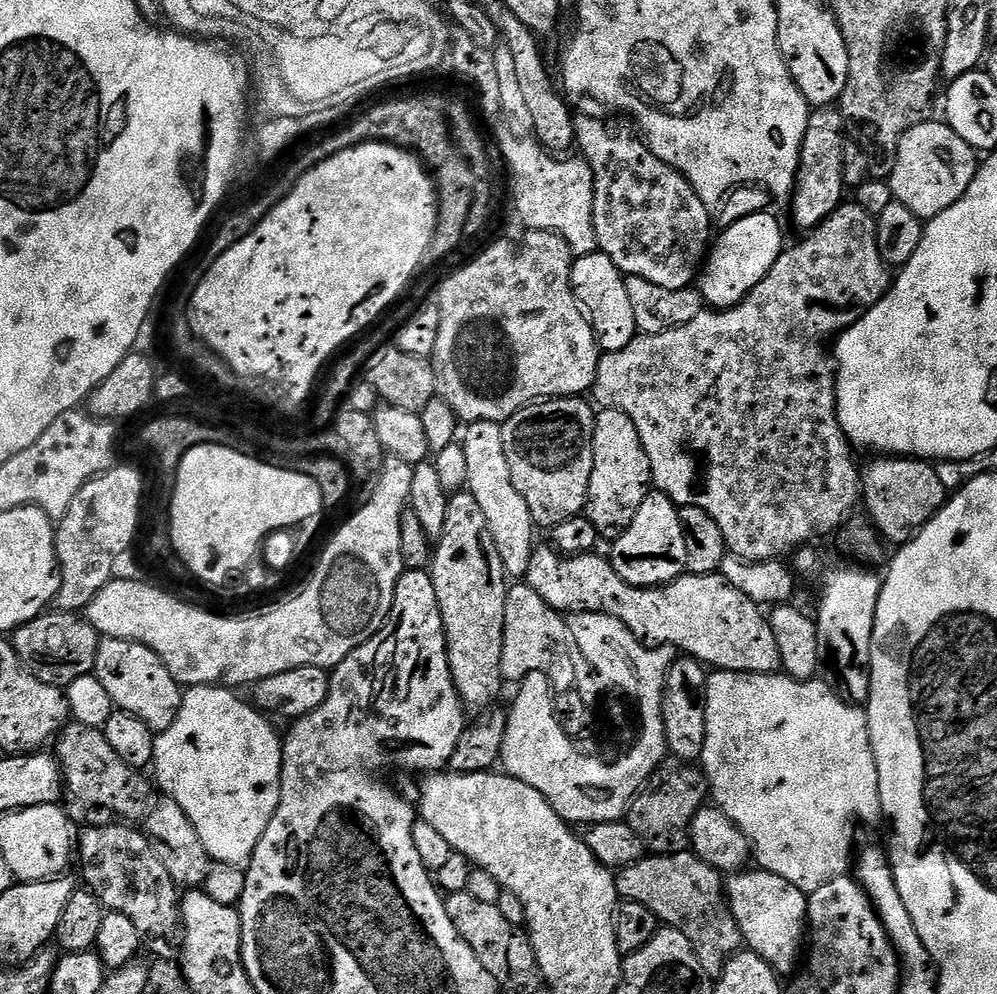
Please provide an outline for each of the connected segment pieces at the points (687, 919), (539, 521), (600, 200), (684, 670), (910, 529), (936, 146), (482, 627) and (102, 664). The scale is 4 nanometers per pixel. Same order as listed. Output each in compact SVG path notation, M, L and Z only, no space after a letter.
M677 850L667 854L645 855L644 859L633 864L627 864L626 867L619 869L615 873L615 877L616 895L621 901L642 902L642 906L654 910L654 914L659 918L661 925L676 928L682 934L686 934L686 938L690 938L690 942L694 946L694 950L708 976L719 977L724 967L728 965L728 961L741 951L742 941L738 922L728 904L725 881L722 879L721 873L706 862L699 860L692 851Z
M561 396L533 402L504 421L502 446L506 450L506 462L510 462L510 478L514 482L514 490L518 490L526 506L530 506L530 518L537 529L554 529L558 522L566 522L566 518L583 513L590 486L590 470L594 470L592 439L595 425L596 412L593 405L579 396Z
M577 115L575 121L575 147L577 149L580 147L579 155L591 166L592 173L594 174L594 230L596 231L597 249L607 254L610 262L614 262L614 266L618 266L618 270L624 273L625 277L637 276L638 278L646 278L646 282L654 282L654 286L666 286L666 290L682 290L689 287L697 279L698 273L701 271L702 265L710 251L708 239L712 236L712 224L714 228L713 213L702 202L702 198L698 198L694 186L690 186L687 178L678 170L670 167L666 162L662 162L662 158L655 156L648 149L647 143L631 127L629 127L630 129L611 128L610 125L603 124L602 121L595 120L592 116Z
M681 655L670 666L664 683L662 722L666 726L668 751L681 762L699 761L706 742L706 686L709 673L705 665L690 656Z
M881 455L862 468L862 504L868 507L867 519L885 541L893 546L907 544L950 495L938 478L936 464L911 456Z
M925 122L914 126L904 135L898 146L896 161L892 163L890 177L893 197L898 202L902 202L902 206L914 210L917 218L925 222L932 220L938 214L942 214L942 210L954 206L954 202L958 202L958 198L962 198L962 194L966 194L978 167L976 149L970 147L962 138L958 138L956 131L946 122L932 123Z
M461 490L449 495L446 526L442 526L442 534L434 544L430 575L434 582L434 594L438 598L438 610L442 614L450 674L454 678L460 700L468 710L491 709L499 701L496 699L500 696L500 687L506 684L502 674L502 638L510 580L504 575L502 558L498 558L498 546L494 546L490 526L486 526L486 514L482 514L472 492Z
M122 638L101 639L94 675L112 699L113 709L142 718L153 734L170 730L174 718L178 718L184 697L182 685L166 670L162 658L150 646Z

